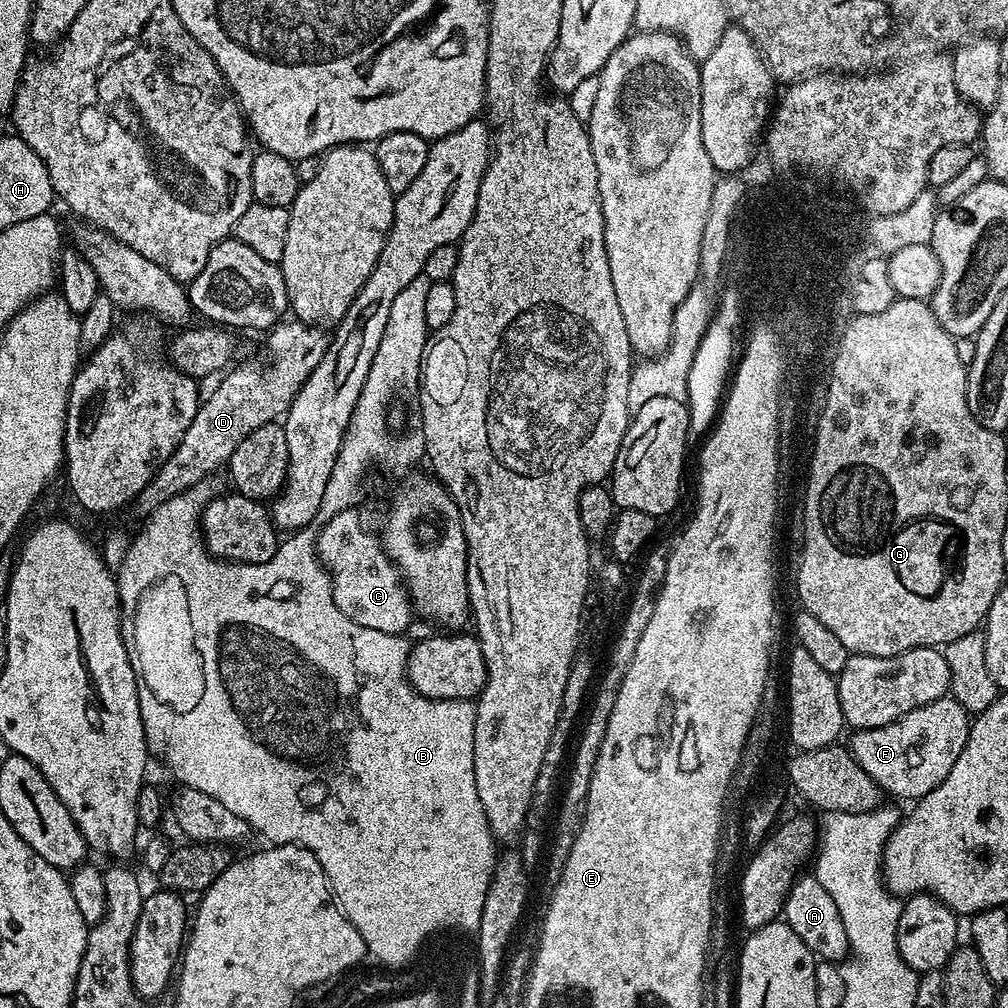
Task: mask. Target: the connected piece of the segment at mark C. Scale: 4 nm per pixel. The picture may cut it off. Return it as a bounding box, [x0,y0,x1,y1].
[316,507,412,635]

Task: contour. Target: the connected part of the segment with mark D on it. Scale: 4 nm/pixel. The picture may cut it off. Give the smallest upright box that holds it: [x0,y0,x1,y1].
[138,318,329,514]

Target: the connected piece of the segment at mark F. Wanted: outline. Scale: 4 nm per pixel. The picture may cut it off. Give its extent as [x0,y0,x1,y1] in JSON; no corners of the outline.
[850,695,970,802]

